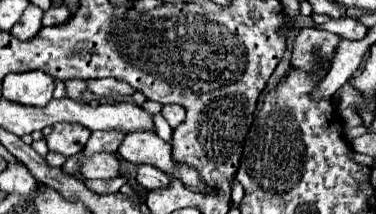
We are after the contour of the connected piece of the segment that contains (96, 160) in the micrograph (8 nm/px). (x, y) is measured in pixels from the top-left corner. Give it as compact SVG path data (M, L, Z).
M96 154L90 160L82 164L82 176L84 178L116 178L120 176L120 164L116 154Z

